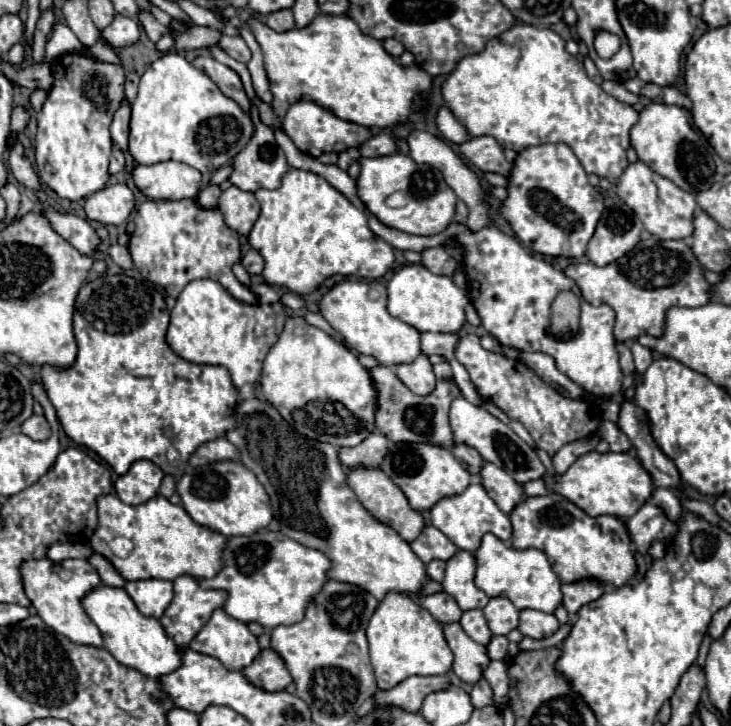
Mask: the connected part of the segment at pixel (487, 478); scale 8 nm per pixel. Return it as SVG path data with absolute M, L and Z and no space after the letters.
M487 462L483 466L481 482L505 514L511 514L513 508L523 500L523 486L517 484L511 476L507 476L507 472L503 472L501 468L495 468L495 464Z

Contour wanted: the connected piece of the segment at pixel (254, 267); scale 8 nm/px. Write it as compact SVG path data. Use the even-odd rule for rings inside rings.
M249 250L249 252L243 256L241 264L245 266L245 270L247 270L249 274L261 274L261 272L263 272L263 258L261 258L261 254L255 252L255 250Z

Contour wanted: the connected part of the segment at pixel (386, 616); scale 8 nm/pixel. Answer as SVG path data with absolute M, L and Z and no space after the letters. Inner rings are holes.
M387 592L367 626L369 656L381 690L393 688L409 676L439 676L451 670L451 650L447 648L441 624L413 598L401 592Z

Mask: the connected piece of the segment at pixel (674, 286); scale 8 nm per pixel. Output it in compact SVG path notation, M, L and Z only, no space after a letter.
M645 238L623 258L599 268L591 262L575 262L565 268L565 276L573 278L581 296L597 306L609 304L617 314L615 338L619 342L637 340L641 334L661 336L665 312L671 306L703 306L711 300L711 284L703 278L703 266L691 256L689 242Z

